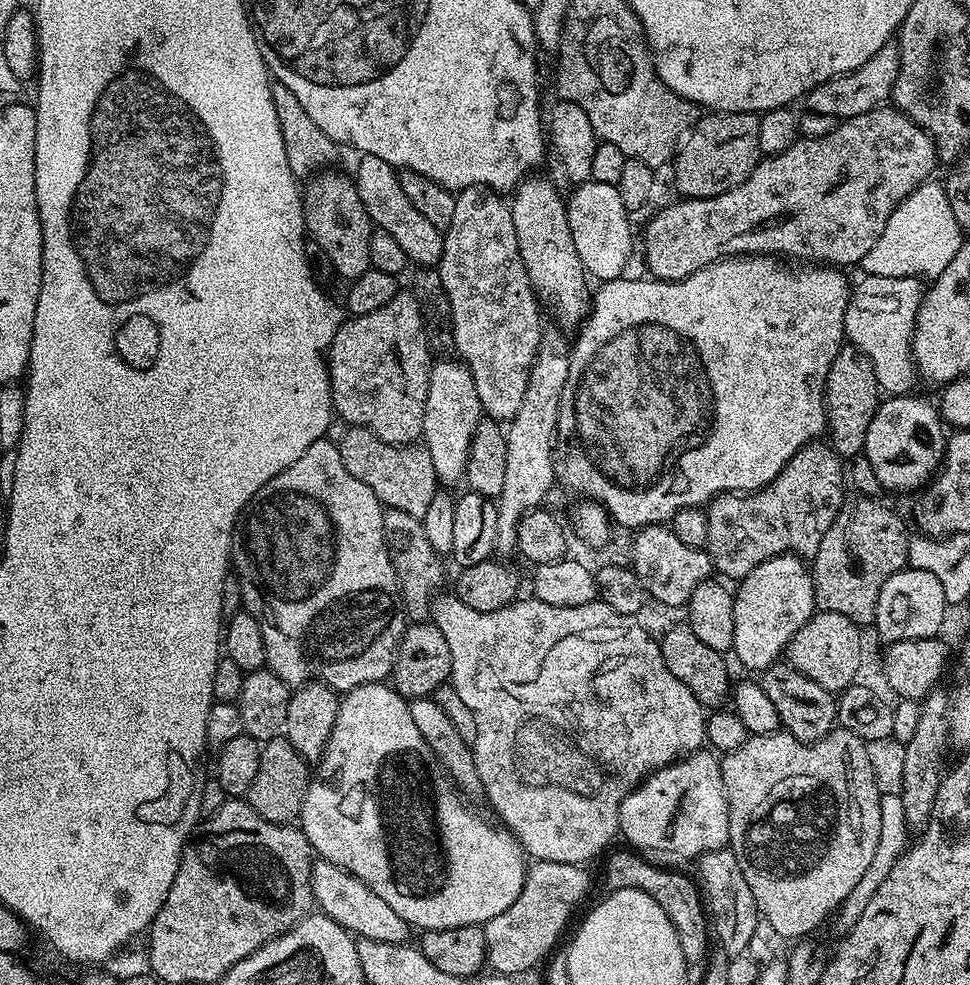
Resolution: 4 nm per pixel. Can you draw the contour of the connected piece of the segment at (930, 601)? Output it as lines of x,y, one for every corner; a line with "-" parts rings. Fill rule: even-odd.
905,566
900,572
890,574
886,582
882,582
882,594
878,594
874,629
876,628
877,634
884,639
885,645
903,640
939,637
940,627
944,624
944,611
949,611
949,608
948,599
942,590
942,582
938,582
934,574

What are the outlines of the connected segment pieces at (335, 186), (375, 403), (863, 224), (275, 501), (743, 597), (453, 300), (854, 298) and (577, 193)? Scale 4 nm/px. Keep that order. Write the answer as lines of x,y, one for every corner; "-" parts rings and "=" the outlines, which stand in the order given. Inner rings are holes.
321,170
305,183
308,185
303,185
304,226
307,235
326,250
336,276
351,282
372,267
370,234
374,225
366,214
366,206
362,206
362,198
358,198
353,177
332,171
336,170
=
397,291
386,306
345,319
334,342
328,348
328,377
332,383
332,407
335,415
353,428
369,428
379,440
387,444
414,444
424,431
426,390
430,386
430,370
434,363
433,349
428,346
422,314
411,291
=
881,106
872,112
858,114
849,120
841,120
830,134
797,139
796,144
790,146
790,150
777,156
761,159
760,163
756,165
756,169
741,184
722,194
697,200
680,198
677,199
677,204
668,204
661,212
654,213
652,221
644,228
644,264
648,267
647,275
657,280
685,280
690,274
694,274
718,260
745,254
763,254
777,258
793,256
796,262
811,262
816,266
859,265
860,260
866,258
866,254
870,254
870,250
874,250
874,242
878,242
878,238
882,238
882,230
886,230
886,222
890,218
890,214
894,214
896,207
931,177
928,175
935,170
936,164
938,165
936,143
931,136
925,128
918,127
905,112
901,112
895,107
=
325,438
314,442
314,446
310,446
310,450
306,450
306,454
302,454
302,458
294,462
294,466
270,478
270,482
266,482
266,486
258,490
256,501
248,505
242,517
242,527
238,532
239,540
234,548
234,572
240,581
243,607
257,617
262,626
262,638
266,642
267,667
271,668
274,674
278,674
282,682
290,686
307,684
308,681
317,679
335,688
337,693
343,694
363,684
387,681
393,675
397,648
406,629
406,613
404,599
400,597
400,583
384,541
385,509
374,494
374,490
370,490
366,482
358,482
358,478
354,478
354,474
346,470
339,447
330,441
331,439
=
775,556
750,570
735,585
734,642
731,651
744,668
763,670
777,663
785,655
794,634
812,617
816,608
812,573
799,556
=
462,188
456,192
454,218
442,232
444,249
438,271
450,298
454,352
474,378
480,407
497,422
511,422
514,414
518,414
518,406
522,406
528,375
536,361
542,331
542,308
520,257
511,207
500,200
503,199
497,193
486,188
=
865,275
860,285
851,289
846,306
844,319
844,335
847,343
856,348
874,366
874,374
878,378
881,389
888,394
904,394
909,391
912,383
917,383
918,373
916,361
912,358
912,335
918,318
918,310
922,299
922,284
917,277
882,278
881,276
=
590,179
584,184
577,184
571,189
572,197
567,197
568,221
570,222
570,234
574,234
574,246
578,250
578,258
584,263
584,271
589,277
597,281
618,280
625,275
624,267
632,256
632,224
630,213
622,202
622,194
615,184
603,184

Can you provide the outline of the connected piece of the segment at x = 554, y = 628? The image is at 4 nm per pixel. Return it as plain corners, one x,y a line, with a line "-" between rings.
440,594
432,601
430,609
431,623
442,632
446,643
450,646
452,672
450,683
458,690
462,702
474,710
474,718
478,722
478,738
474,745
476,765
480,775
480,787
483,795
488,795
492,808
497,812
499,823
519,841
520,847
533,861
566,862
567,864
587,865
612,839
617,839
620,831
620,803
637,788
641,780
659,768
665,768
677,757
683,758
690,752
699,752
705,747
706,709
704,705
690,694
670,670
666,670
666,662
662,662
660,645
639,623
635,616
618,614
610,610
603,602
593,602
586,606
571,608
570,606
550,606
535,598
517,598
505,608
493,612
474,610
474,606
466,606
455,594

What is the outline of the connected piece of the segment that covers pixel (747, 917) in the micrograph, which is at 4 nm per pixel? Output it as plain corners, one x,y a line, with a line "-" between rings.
731,847
704,852
695,861
694,879
700,889
701,897
710,913
710,924
714,929
714,940
728,951
729,957
747,953
755,927
762,919
756,908
754,894
750,894
750,886
742,874
742,866
738,866
738,858

